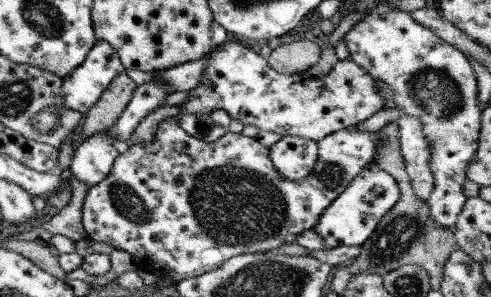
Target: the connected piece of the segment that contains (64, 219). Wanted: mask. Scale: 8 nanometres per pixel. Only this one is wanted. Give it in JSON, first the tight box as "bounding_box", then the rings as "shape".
{"bounding_box":[42,178,88,242],"shape":[[[69,178],[70,198],[68,202],[53,215],[42,231],[50,235],[61,234],[67,236],[72,242],[86,237],[85,230],[81,223],[82,199],[85,197],[88,185],[77,178]]]}

